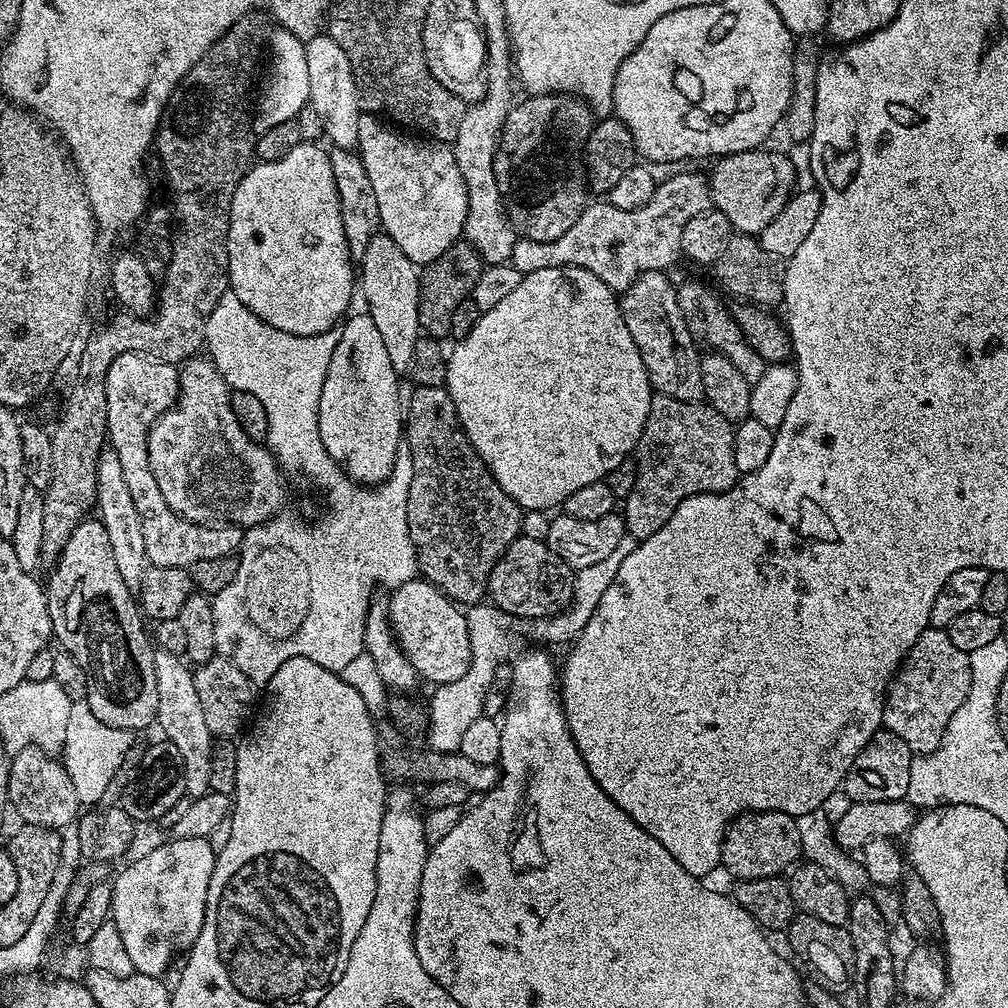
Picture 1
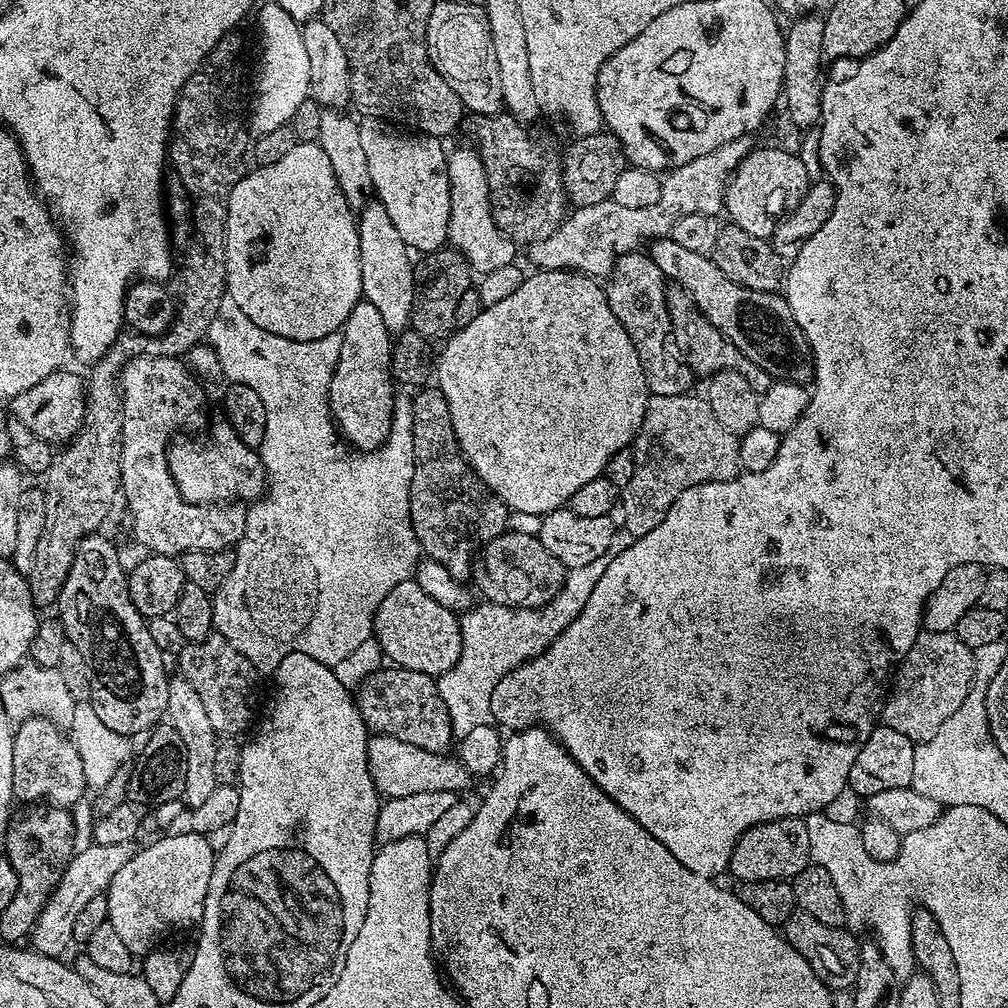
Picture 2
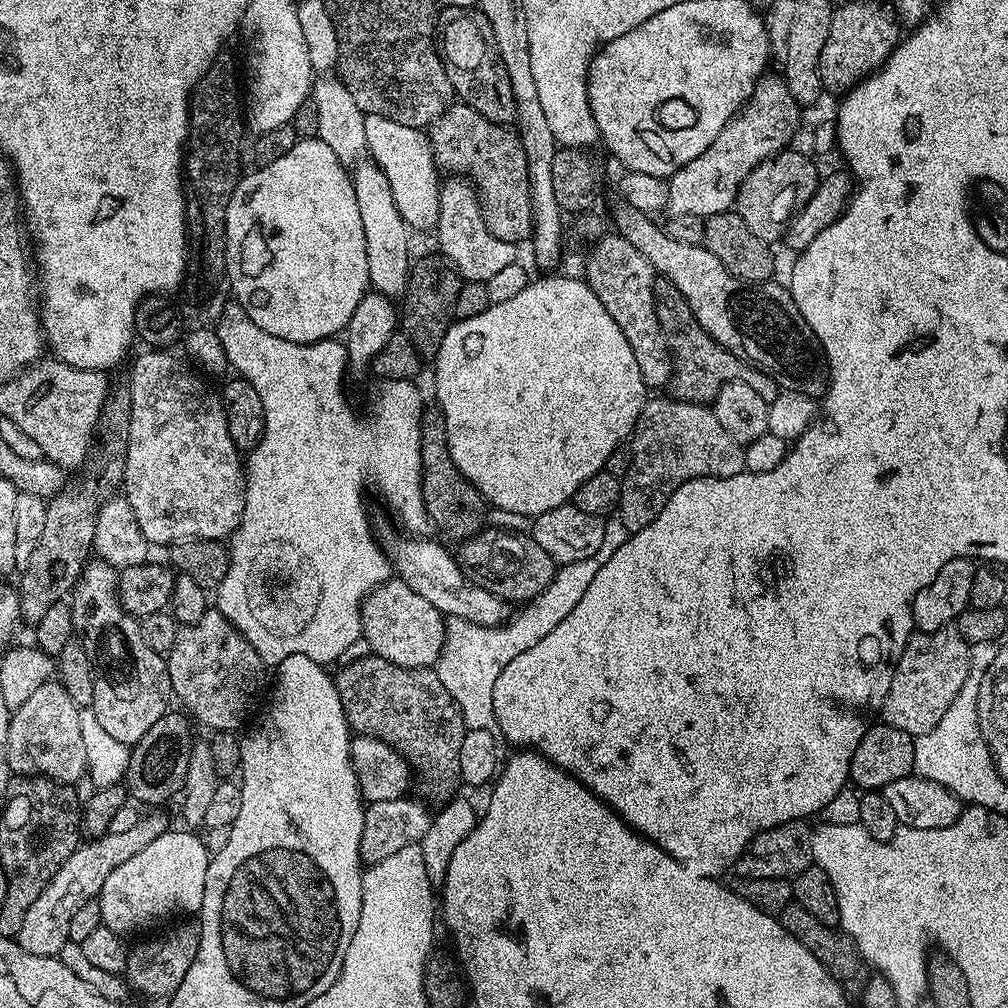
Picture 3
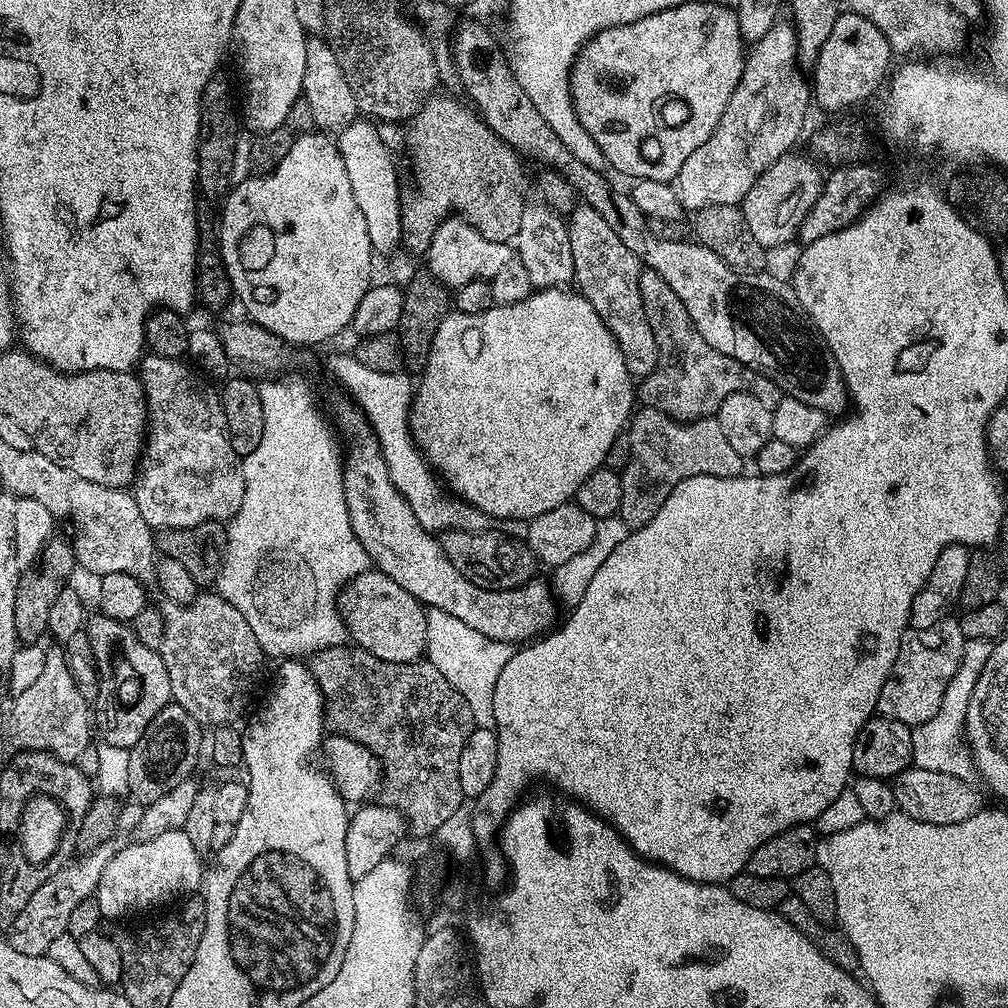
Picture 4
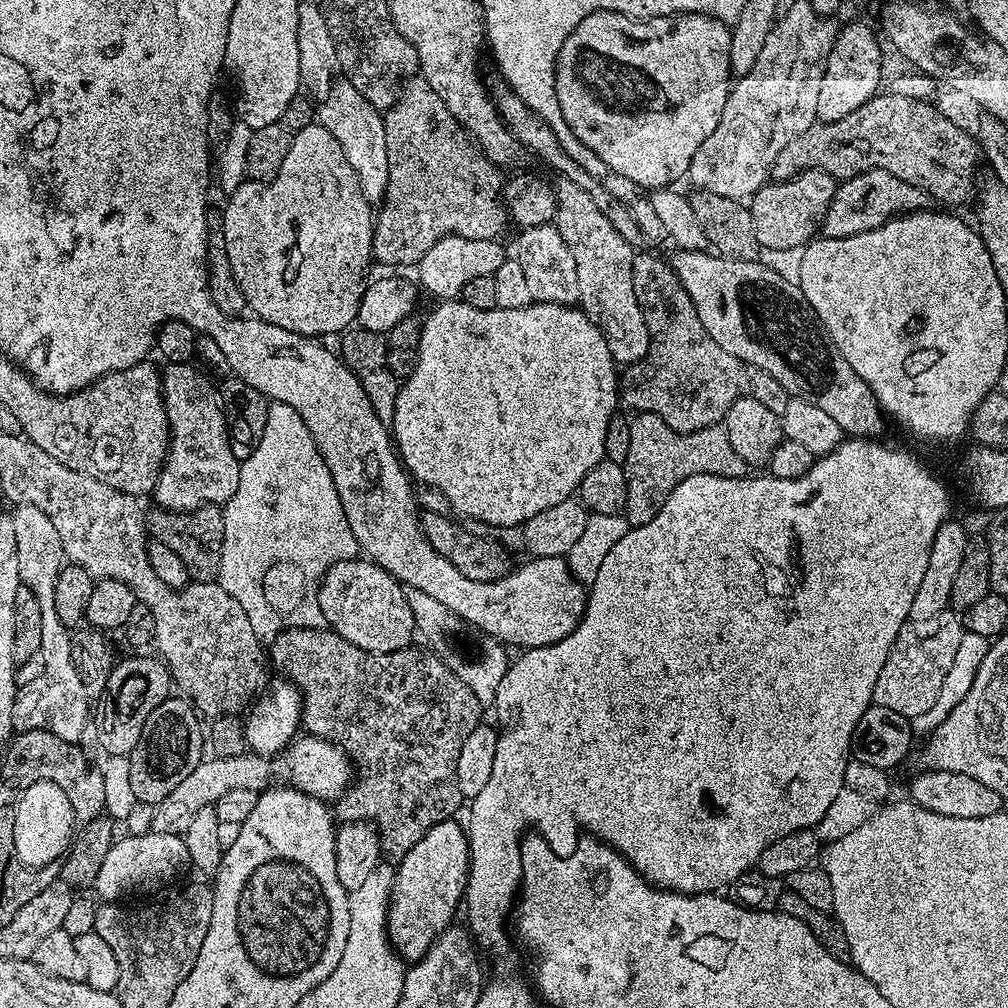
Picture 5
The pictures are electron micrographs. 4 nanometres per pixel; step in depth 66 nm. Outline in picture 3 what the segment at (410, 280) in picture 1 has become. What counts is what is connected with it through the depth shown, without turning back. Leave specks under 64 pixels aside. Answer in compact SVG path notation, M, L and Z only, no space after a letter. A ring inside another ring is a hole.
M364 158L351 169L354 198L358 198L358 214L362 214L362 230L366 234L366 263L370 268L369 285L375 291L381 292L389 298L403 297L408 289L408 273L410 259L408 260L408 235L410 229L407 222L398 214L398 206L394 206L394 194L390 191L390 182L386 182L386 174L371 159Z

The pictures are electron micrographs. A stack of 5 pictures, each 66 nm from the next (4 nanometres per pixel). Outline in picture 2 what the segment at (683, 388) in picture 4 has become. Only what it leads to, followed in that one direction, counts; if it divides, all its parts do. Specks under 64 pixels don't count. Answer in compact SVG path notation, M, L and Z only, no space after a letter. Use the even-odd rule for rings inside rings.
M672 282L666 287L666 310L670 314L672 333L680 347L681 357L690 365L697 377L707 378L722 370L734 370L734 374L742 374L742 378L746 378L746 382L750 382L750 386L758 394L773 384L772 376L766 374L766 370L754 366L754 362L750 362L750 358L746 358L746 354L742 354L742 350L738 350L734 342L727 340L704 317L702 310L698 310L694 298L690 298L690 294L678 283Z

